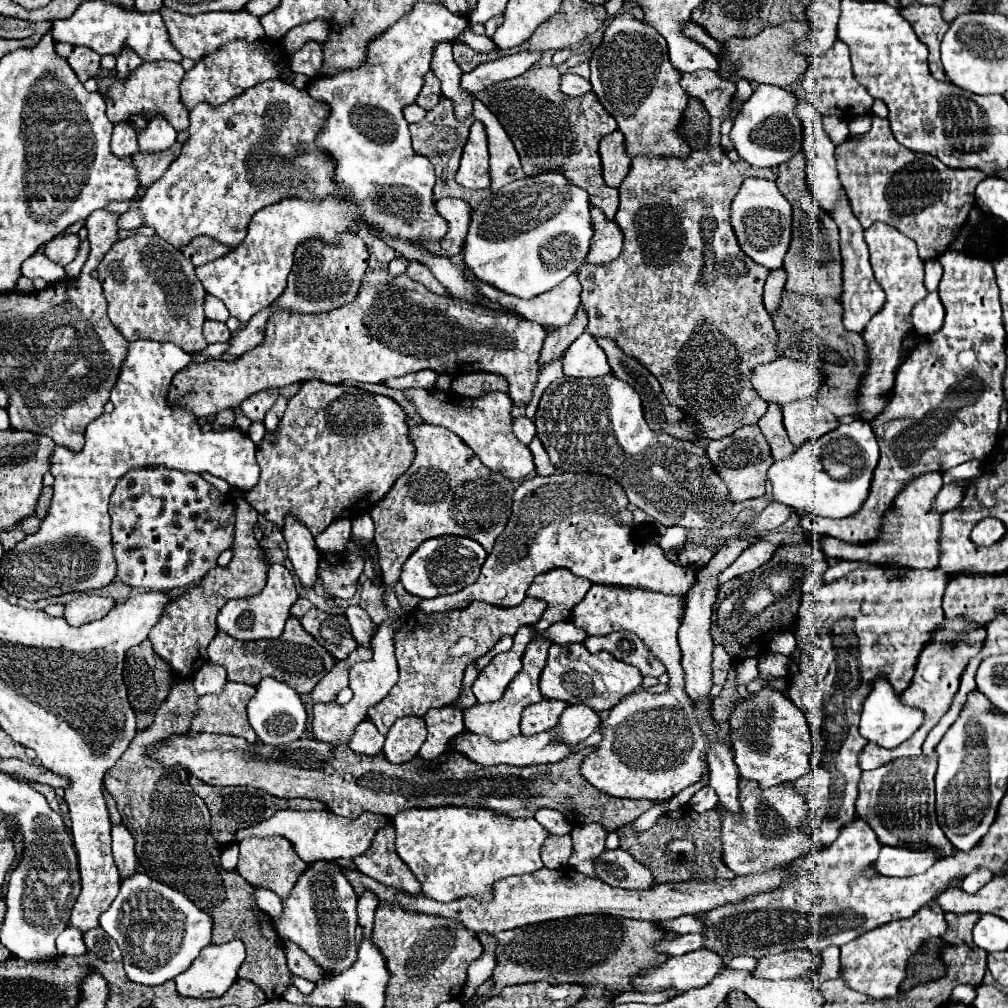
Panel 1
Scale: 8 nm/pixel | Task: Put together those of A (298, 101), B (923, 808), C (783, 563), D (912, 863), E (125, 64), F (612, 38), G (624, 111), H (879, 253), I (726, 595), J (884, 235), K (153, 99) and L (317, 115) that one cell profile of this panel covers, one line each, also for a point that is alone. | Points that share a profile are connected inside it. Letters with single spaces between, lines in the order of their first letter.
A L
B
C I
D
E
F G
H J
K

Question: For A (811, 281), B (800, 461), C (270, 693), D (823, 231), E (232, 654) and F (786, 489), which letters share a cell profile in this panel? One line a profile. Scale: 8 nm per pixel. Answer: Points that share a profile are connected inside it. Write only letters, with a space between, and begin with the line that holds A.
A D
B F
C
E

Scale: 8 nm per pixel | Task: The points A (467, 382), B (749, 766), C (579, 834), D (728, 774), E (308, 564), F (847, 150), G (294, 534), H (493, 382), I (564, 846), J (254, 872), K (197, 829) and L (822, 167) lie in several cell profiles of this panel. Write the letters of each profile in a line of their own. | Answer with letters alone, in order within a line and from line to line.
A H
B
C
D
E G
F
I
J
K
L

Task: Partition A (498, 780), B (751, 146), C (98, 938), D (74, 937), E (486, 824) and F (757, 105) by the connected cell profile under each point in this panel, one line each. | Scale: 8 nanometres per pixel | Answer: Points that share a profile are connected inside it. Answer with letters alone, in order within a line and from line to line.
A
B F
C
D
E

